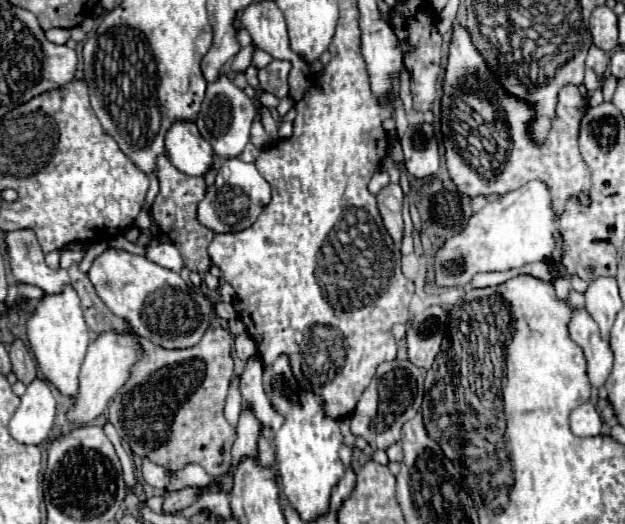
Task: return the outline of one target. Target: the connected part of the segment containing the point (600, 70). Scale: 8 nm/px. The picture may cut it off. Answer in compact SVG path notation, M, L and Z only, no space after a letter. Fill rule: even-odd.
M591 45L585 65L587 65L589 69L593 69L593 71L597 73L597 77L603 77L605 71L607 71L607 67L609 67L609 55L607 55L605 51L601 51L599 47Z

